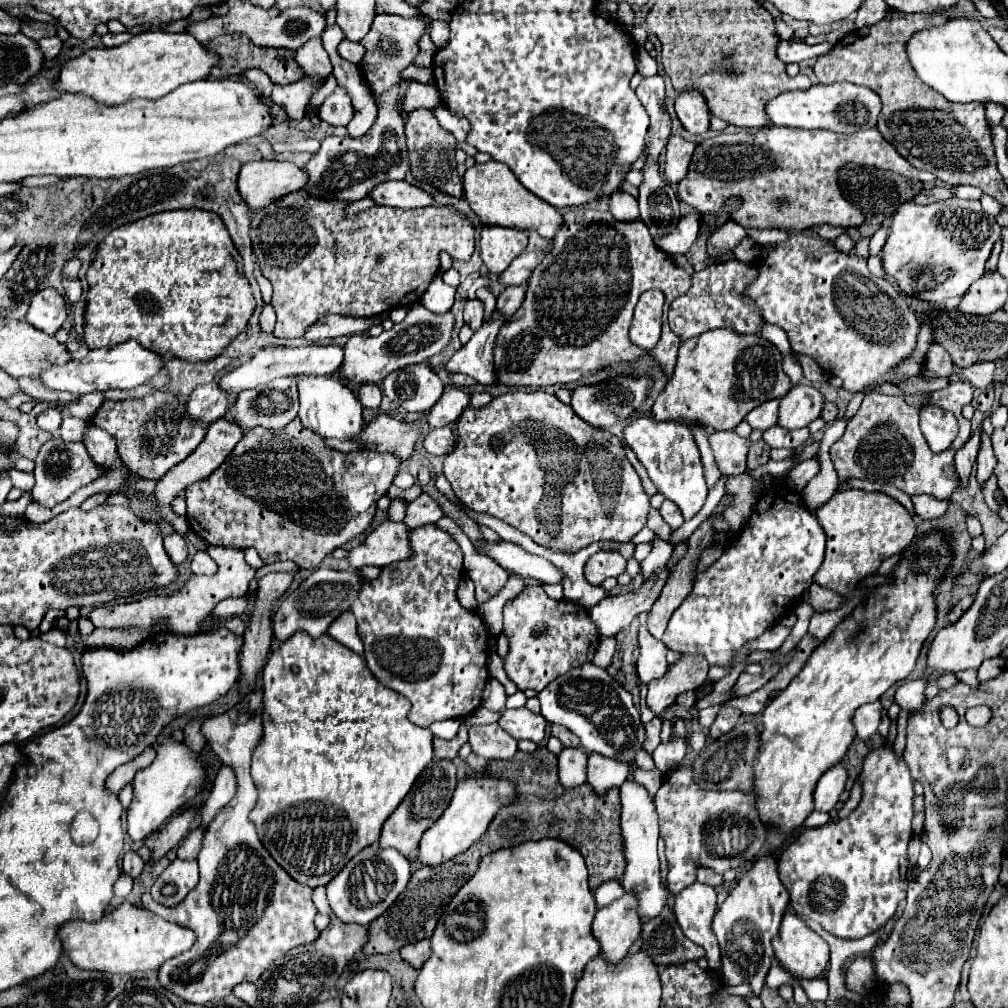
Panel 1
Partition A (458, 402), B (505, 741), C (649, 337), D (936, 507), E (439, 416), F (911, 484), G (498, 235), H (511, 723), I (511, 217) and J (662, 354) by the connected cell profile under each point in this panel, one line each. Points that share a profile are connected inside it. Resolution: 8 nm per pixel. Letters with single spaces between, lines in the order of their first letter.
A E
B
C
D
F
G
H
I
J

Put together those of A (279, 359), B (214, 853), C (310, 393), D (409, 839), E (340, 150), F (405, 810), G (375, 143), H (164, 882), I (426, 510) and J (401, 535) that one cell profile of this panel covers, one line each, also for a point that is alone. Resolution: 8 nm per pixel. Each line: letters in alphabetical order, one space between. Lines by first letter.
A
B
C
D F
E G
H
I
J

